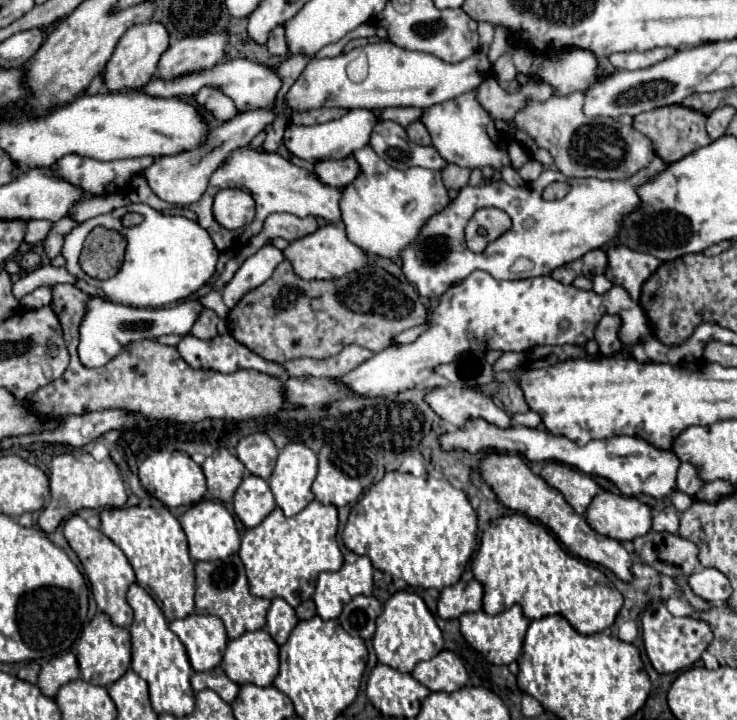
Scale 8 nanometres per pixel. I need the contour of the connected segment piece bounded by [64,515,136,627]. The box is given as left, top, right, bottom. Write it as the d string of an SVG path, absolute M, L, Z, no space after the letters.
M72 515L66 525L64 525L64 537L68 539L70 547L76 551L86 577L90 581L90 589L92 595L96 599L96 605L100 611L104 611L114 625L118 627L130 627L132 623L132 609L126 601L126 591L128 587L136 581L134 571L126 559L126 555L122 553L120 547L116 547L104 533L100 533L98 529L88 527L88 523L80 517L80 515Z

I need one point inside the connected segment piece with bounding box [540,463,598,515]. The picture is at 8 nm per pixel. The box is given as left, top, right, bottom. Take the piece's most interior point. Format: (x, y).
(578, 488)

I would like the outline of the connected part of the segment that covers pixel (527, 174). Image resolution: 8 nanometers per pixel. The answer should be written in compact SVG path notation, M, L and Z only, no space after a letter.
M530 159L518 173L520 173L520 177L522 177L524 181L536 181L542 171L544 171L544 165L538 163L536 159Z

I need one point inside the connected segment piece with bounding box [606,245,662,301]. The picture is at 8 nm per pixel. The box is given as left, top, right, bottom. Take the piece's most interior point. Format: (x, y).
(630, 269)

